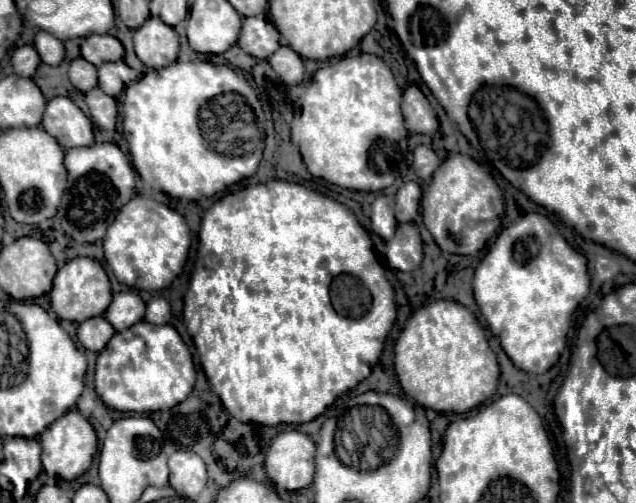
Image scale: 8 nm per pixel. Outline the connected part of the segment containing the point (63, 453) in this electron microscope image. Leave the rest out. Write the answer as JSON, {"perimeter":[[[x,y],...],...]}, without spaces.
{"perimeter":[[[76,408],[68,410],[64,416],[60,416],[60,420],[54,420],[38,438],[42,444],[42,466],[46,474],[64,480],[74,480],[84,474],[98,450],[98,438],[92,424]]]}

